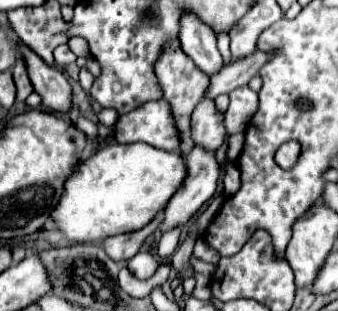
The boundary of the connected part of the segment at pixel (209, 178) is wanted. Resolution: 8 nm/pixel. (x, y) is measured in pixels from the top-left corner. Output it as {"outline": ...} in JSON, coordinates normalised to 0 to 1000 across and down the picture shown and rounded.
{"outline":[[[571,469],[559,489],[559,572],[547,598],[518,624],[512,650],[488,669],[488,707],[476,720],[476,746],[494,746],[518,727],[547,727],[559,701],[636,624],[642,585],[654,572],[654,527],[630,482],[607,482],[601,469]]]}

